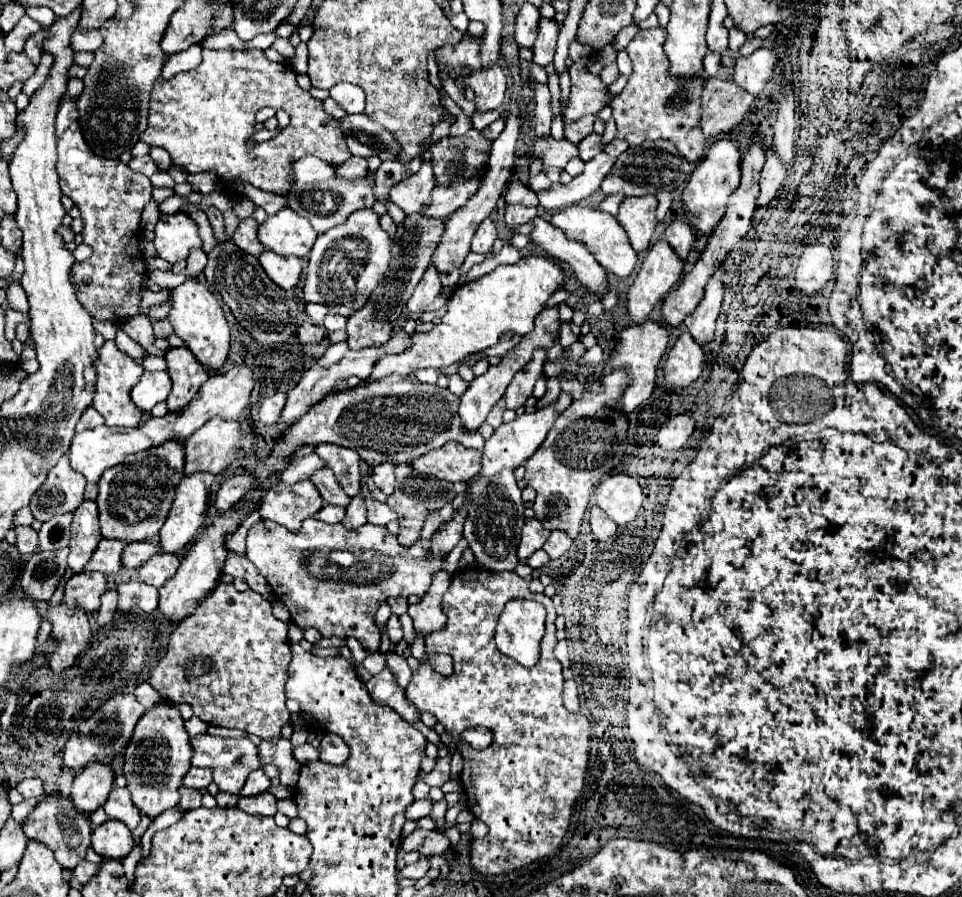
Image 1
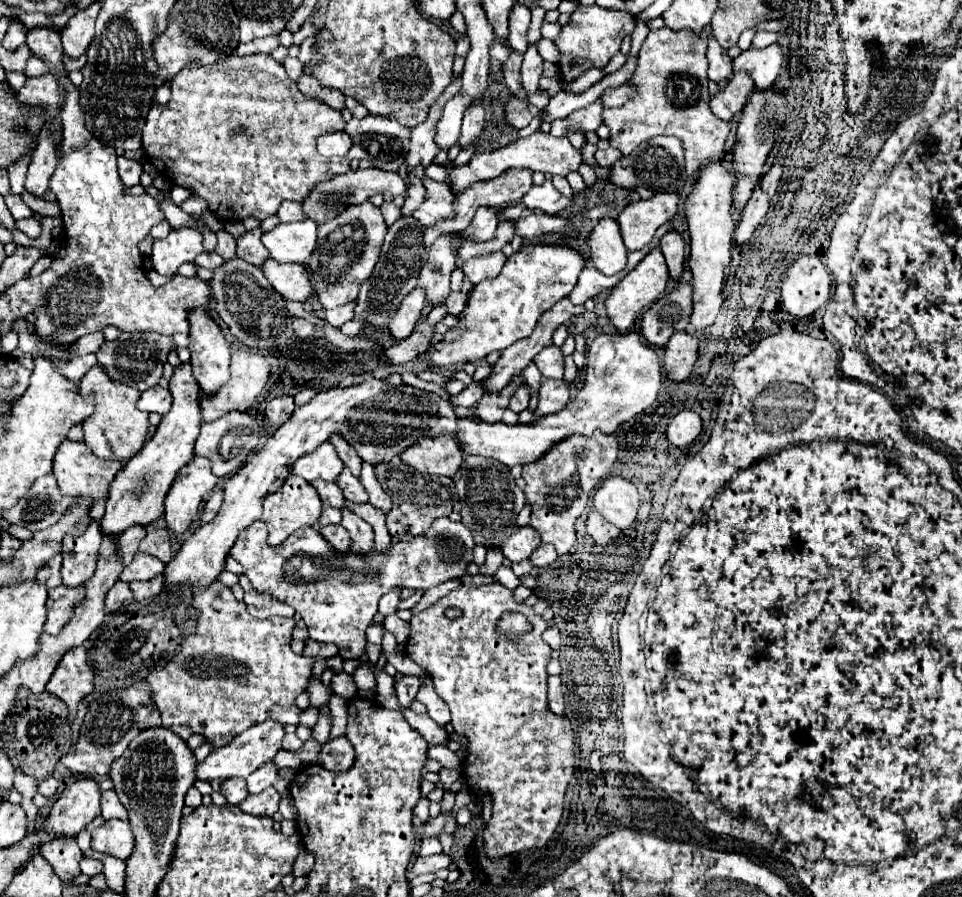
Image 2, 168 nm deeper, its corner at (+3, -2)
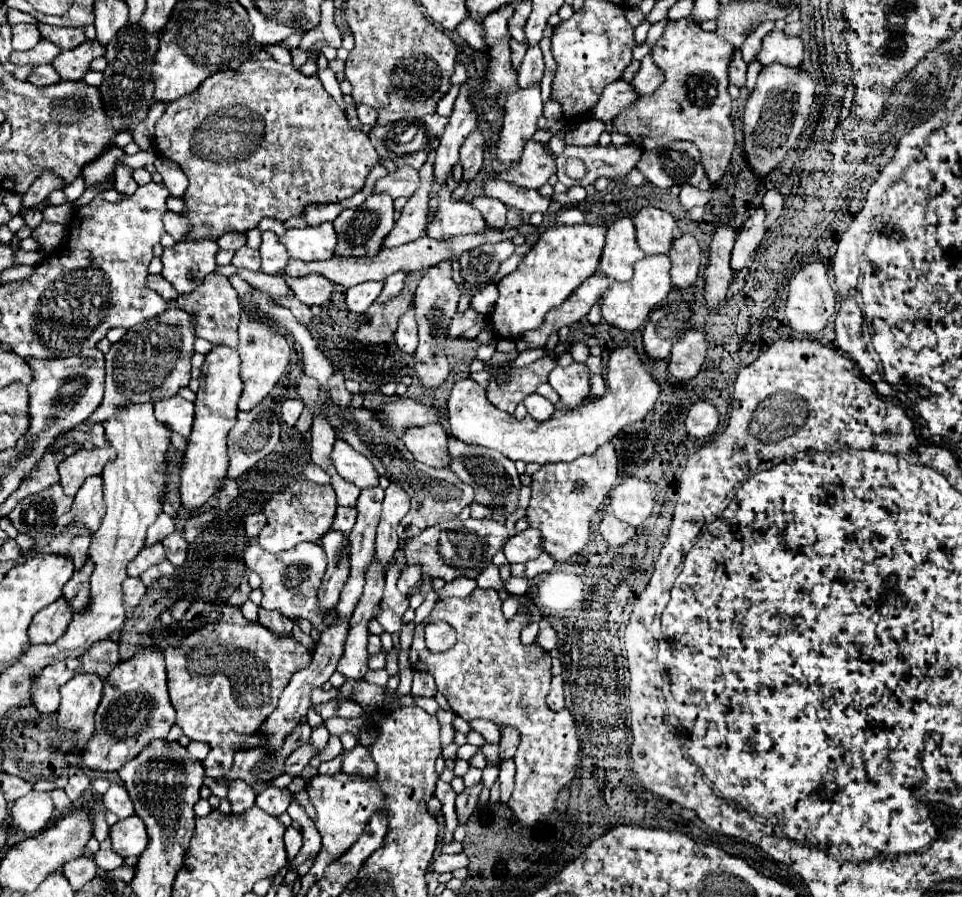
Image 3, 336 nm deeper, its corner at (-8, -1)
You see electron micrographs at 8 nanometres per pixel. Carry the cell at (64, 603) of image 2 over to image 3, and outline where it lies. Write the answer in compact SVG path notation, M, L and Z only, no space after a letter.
M58 599L56 603L48 605L44 611L34 615L28 629L30 645L56 643L56 639L66 633L70 621L72 621L72 611L68 609L64 599Z

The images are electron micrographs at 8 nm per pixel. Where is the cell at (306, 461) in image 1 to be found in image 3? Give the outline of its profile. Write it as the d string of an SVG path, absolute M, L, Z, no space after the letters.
M336 441L334 451L332 451L332 461L334 461L334 467L340 473L340 477L354 483L356 487L360 487L360 489L378 487L380 475L374 469L374 465L370 463L370 459L364 457L362 453L354 451L348 443Z

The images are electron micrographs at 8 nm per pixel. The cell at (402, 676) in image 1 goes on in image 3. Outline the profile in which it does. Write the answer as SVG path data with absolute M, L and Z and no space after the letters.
M414 673L414 683L412 683L412 695L416 697L434 697L436 695L436 683L432 679L432 675L428 673Z

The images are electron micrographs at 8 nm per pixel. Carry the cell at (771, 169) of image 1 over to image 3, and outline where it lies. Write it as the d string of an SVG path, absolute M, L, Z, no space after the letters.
M758 207L758 209L752 209L752 215L744 223L744 227L738 231L738 237L736 237L736 243L732 249L732 261L730 261L734 273L740 273L746 267L746 263L752 259L752 255L758 249L764 235L766 235L764 209Z

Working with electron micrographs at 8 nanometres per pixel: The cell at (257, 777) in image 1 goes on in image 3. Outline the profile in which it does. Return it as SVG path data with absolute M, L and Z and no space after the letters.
M304 743L302 747L298 747L288 759L286 759L286 773L290 775L300 775L300 771L308 765L308 761L316 755L316 747L312 747L310 743Z

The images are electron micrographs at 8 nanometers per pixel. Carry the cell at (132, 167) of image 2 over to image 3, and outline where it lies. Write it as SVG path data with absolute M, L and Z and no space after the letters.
M118 165L114 171L114 189L122 193L124 197L132 197L134 191L138 189L138 183L132 179L132 169L126 165Z

